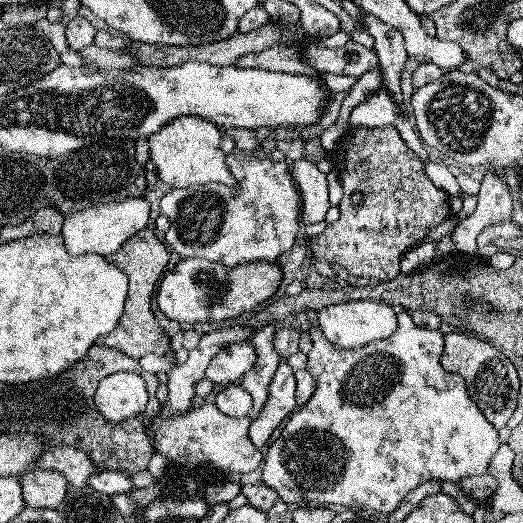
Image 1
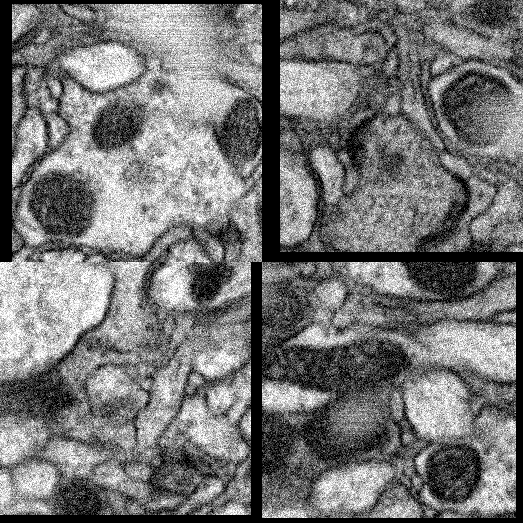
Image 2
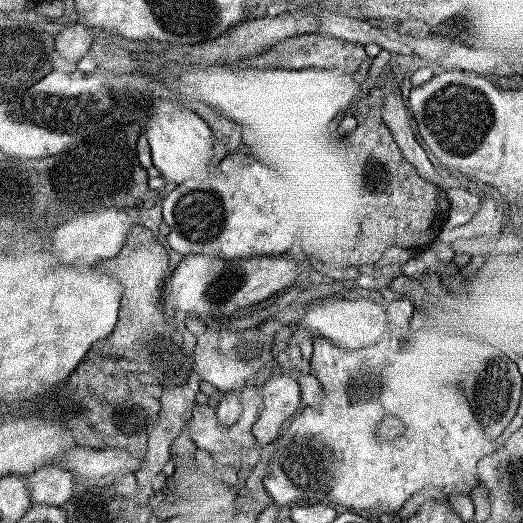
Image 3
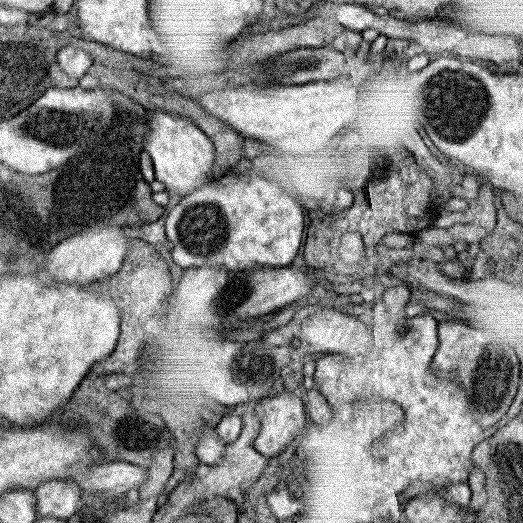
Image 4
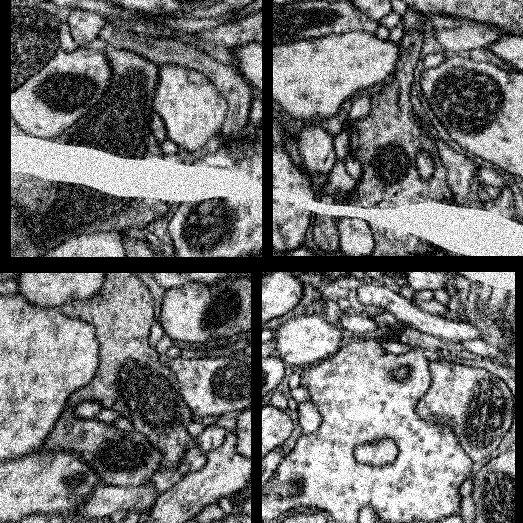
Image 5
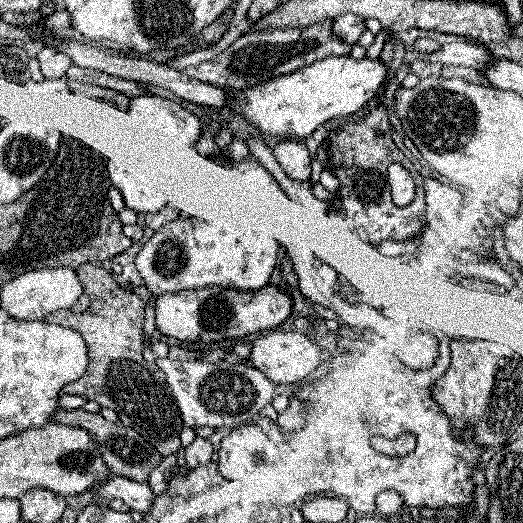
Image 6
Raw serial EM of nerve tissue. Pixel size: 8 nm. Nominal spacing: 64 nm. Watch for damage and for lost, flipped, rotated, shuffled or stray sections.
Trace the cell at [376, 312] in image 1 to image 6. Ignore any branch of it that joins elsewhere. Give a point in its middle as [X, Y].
[286, 357]

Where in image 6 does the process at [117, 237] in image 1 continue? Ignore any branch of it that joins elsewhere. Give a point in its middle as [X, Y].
[43, 291]

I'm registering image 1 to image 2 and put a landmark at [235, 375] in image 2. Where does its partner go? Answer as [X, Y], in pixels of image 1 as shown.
[246, 383]

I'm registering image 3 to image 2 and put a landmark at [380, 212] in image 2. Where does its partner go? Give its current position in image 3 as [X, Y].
[362, 222]

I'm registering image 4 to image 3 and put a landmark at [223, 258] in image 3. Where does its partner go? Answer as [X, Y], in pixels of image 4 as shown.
[226, 272]

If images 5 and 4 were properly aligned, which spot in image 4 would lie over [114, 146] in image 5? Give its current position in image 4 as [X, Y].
[103, 183]

